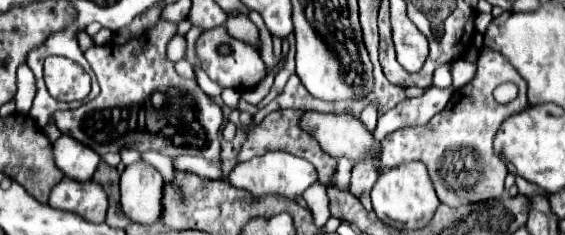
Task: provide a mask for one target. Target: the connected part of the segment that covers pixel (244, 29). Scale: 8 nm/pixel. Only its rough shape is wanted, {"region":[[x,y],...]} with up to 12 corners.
{"region":[[248,16],[228,18],[228,32],[260,50],[260,36]]}

